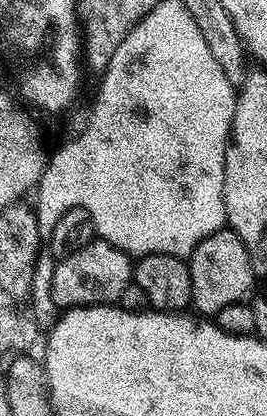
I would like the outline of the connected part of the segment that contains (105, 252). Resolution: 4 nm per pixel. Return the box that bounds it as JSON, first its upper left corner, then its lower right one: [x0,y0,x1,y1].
[51,240,133,308]

